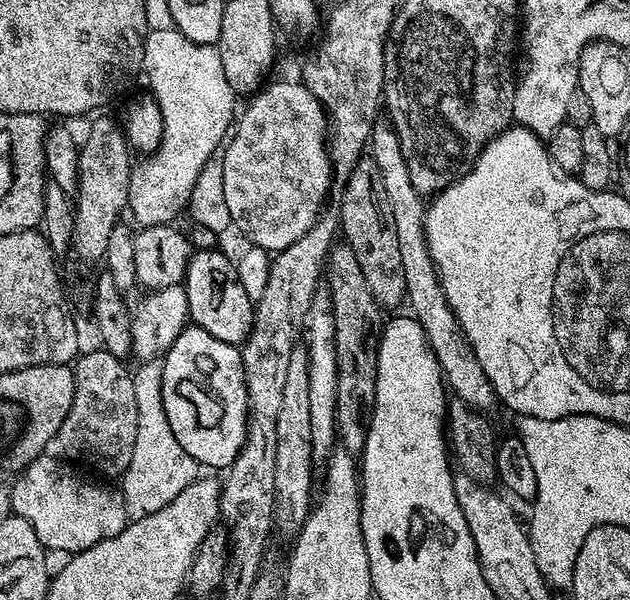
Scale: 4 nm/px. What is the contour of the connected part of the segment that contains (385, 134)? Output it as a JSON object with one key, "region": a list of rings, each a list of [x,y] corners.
{"region":[[[376,123],[369,141],[369,156],[377,162],[377,170],[381,170],[381,178],[385,181],[385,190],[389,197],[389,207],[393,209],[393,222],[397,226],[397,246],[401,246],[401,266],[405,266],[406,303],[411,303],[410,311],[414,319],[419,320],[425,330],[429,346],[437,358],[439,369],[443,372],[446,387],[453,393],[454,399],[463,400],[470,408],[484,414],[490,413],[490,408],[497,404],[495,390],[485,370],[481,368],[473,346],[467,341],[459,319],[453,314],[445,298],[445,290],[439,281],[431,251],[427,249],[425,200],[413,186],[409,166],[405,164],[405,154],[401,154],[401,142],[390,123]]]}

